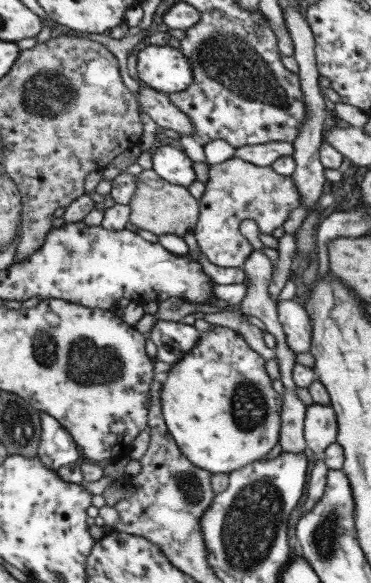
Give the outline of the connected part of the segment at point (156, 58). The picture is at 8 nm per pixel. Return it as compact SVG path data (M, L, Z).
M148 45L136 56L137 78L155 91L173 94L192 82L191 67L179 48Z

